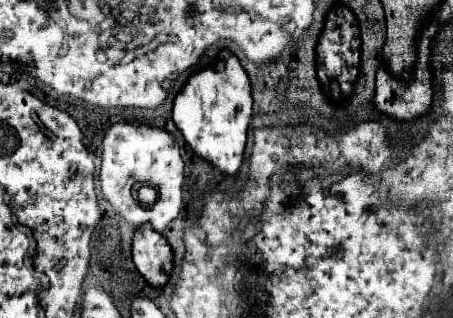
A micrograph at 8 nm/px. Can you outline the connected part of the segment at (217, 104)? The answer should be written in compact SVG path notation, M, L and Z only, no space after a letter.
M235 55L221 57L221 71L207 67L185 83L173 101L173 121L197 157L211 163L219 173L235 177L243 165L247 129L251 123L251 85Z

